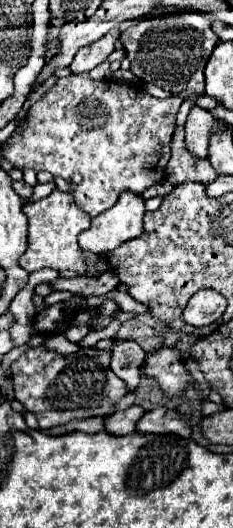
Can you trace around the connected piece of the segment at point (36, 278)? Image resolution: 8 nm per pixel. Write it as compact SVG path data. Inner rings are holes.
M39 270L39 272L29 274L29 284L25 288L33 290L37 284L41 284L41 282L53 282L57 278L59 278L59 274L55 270Z

